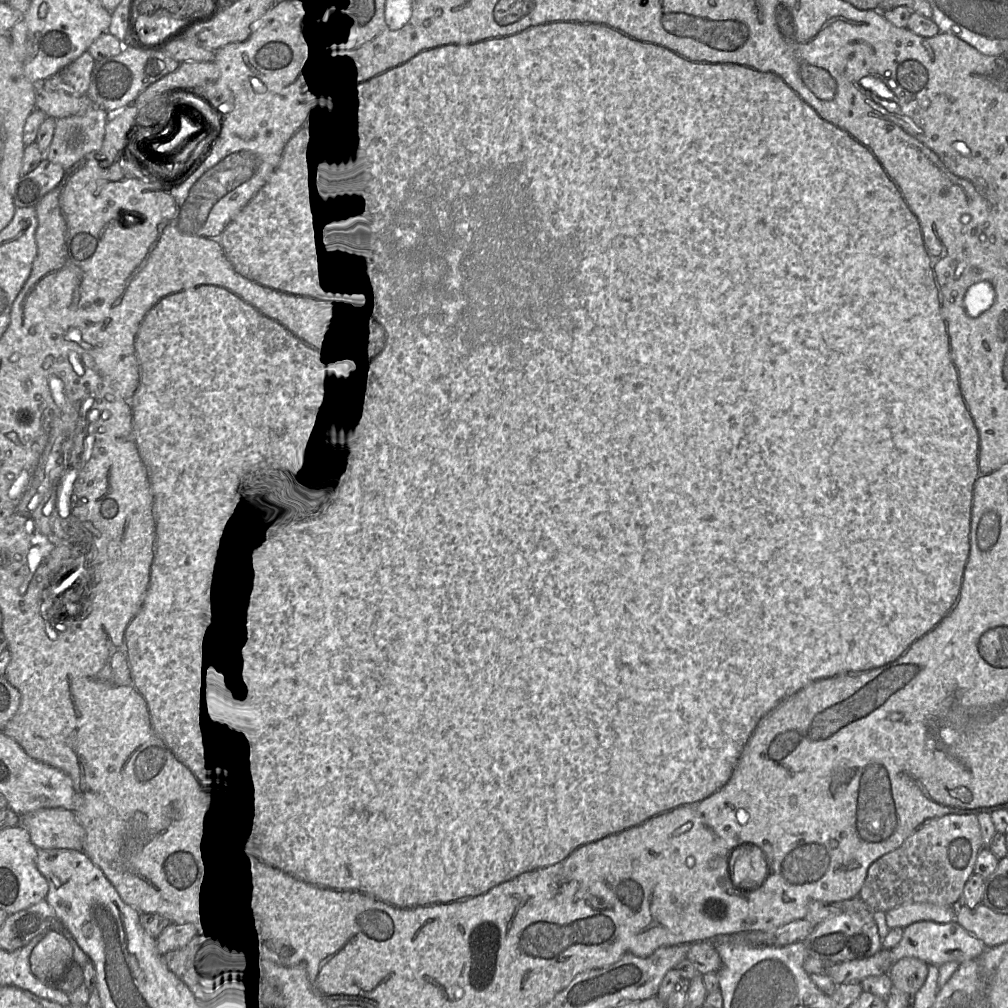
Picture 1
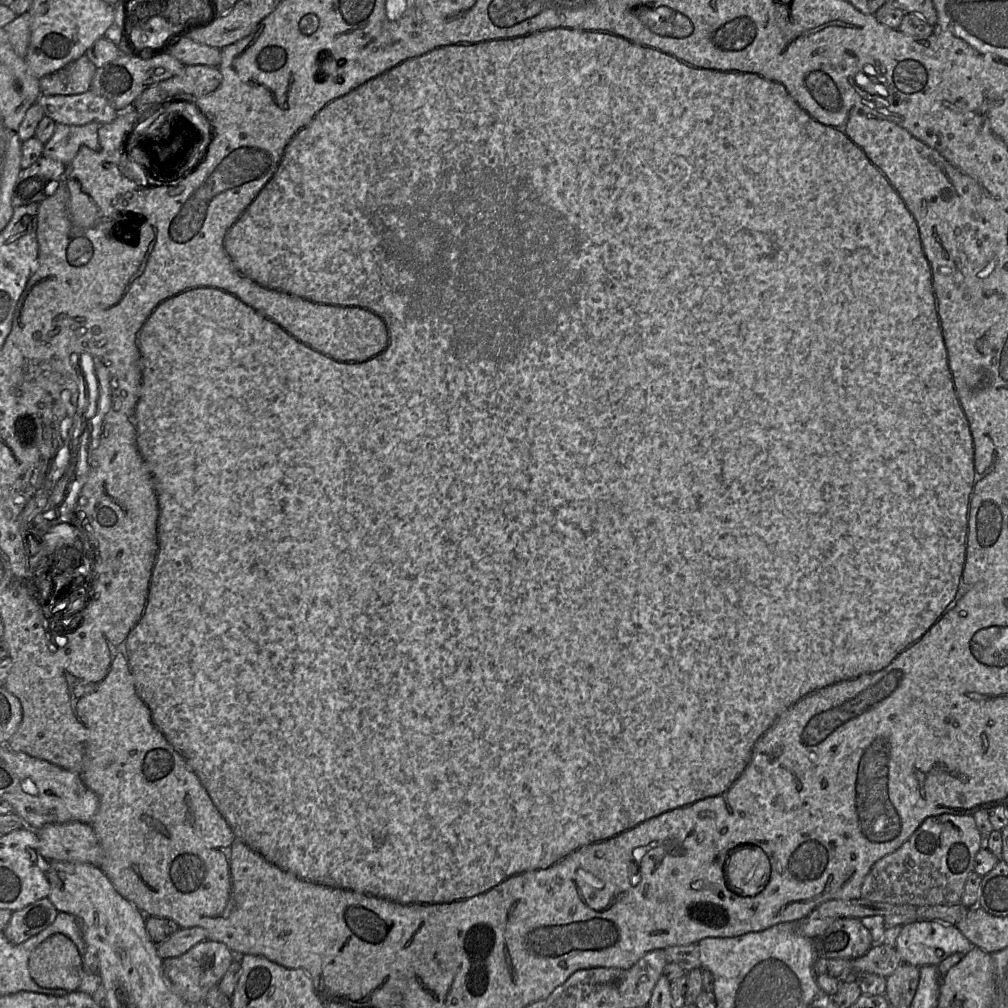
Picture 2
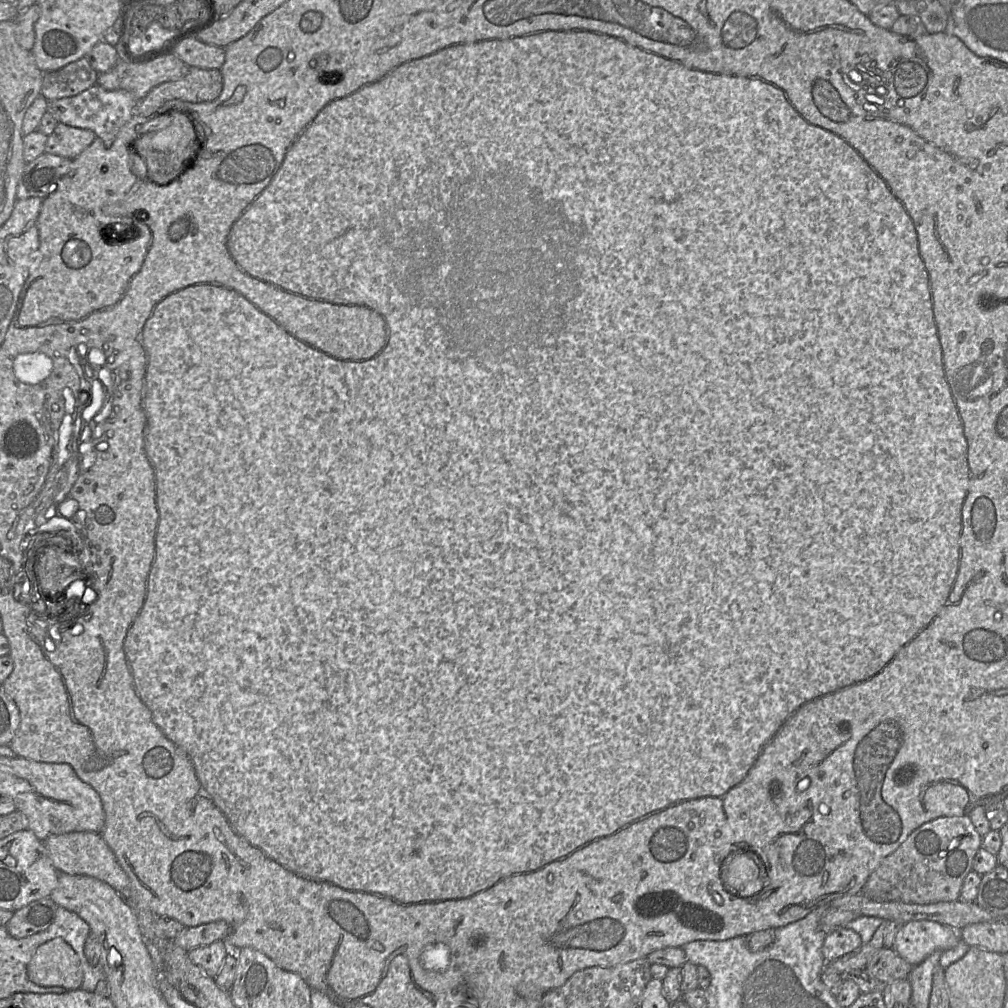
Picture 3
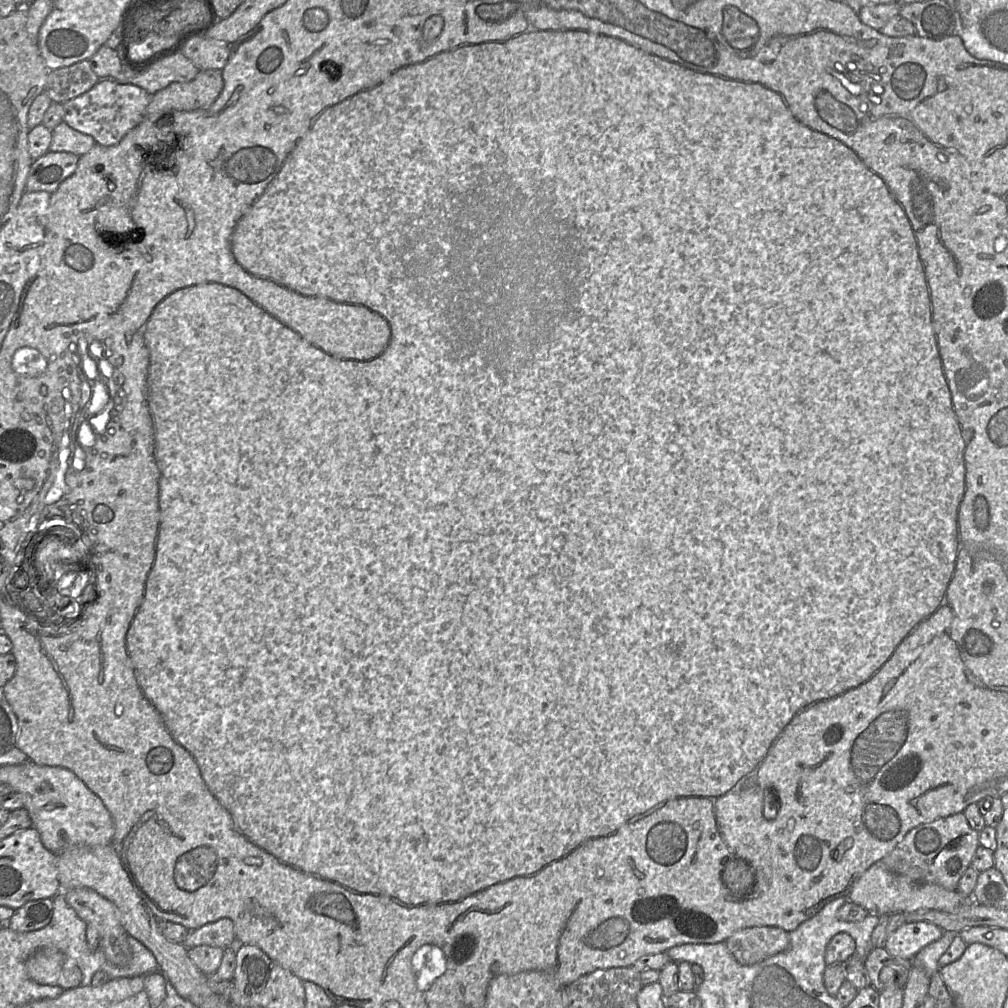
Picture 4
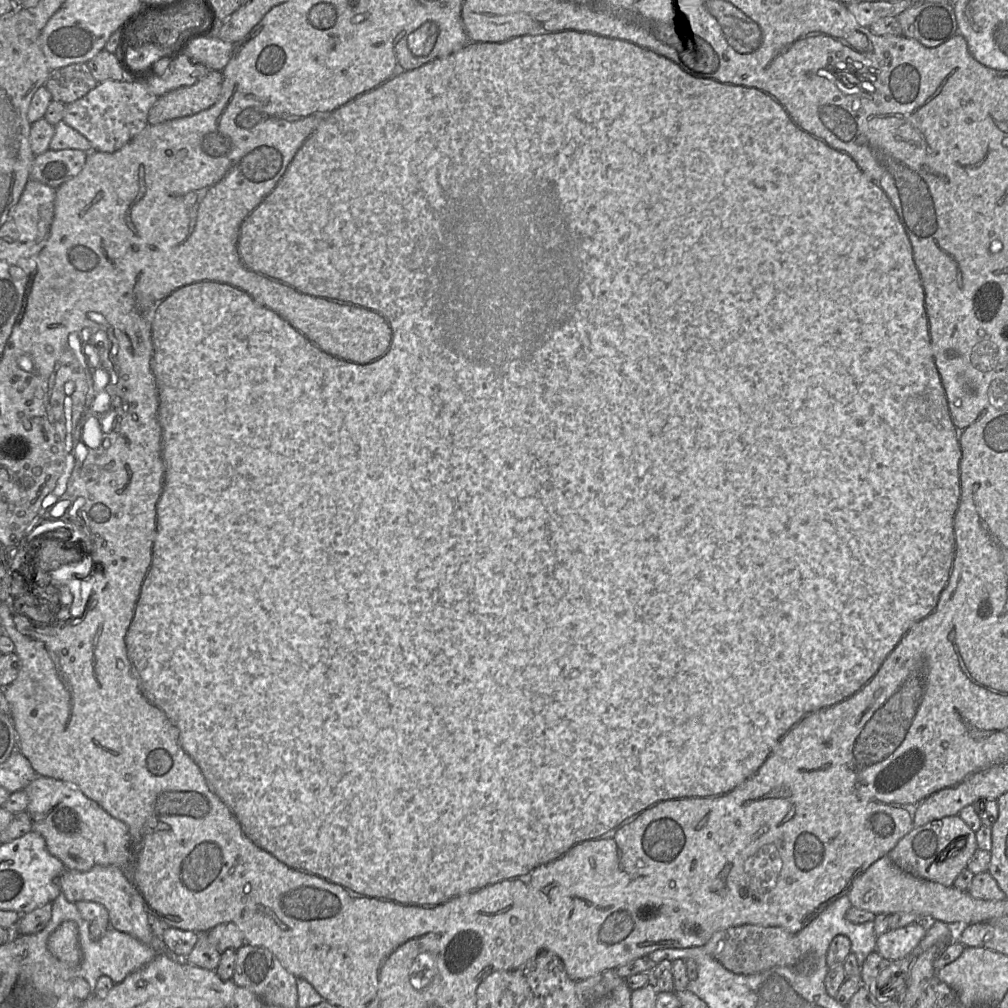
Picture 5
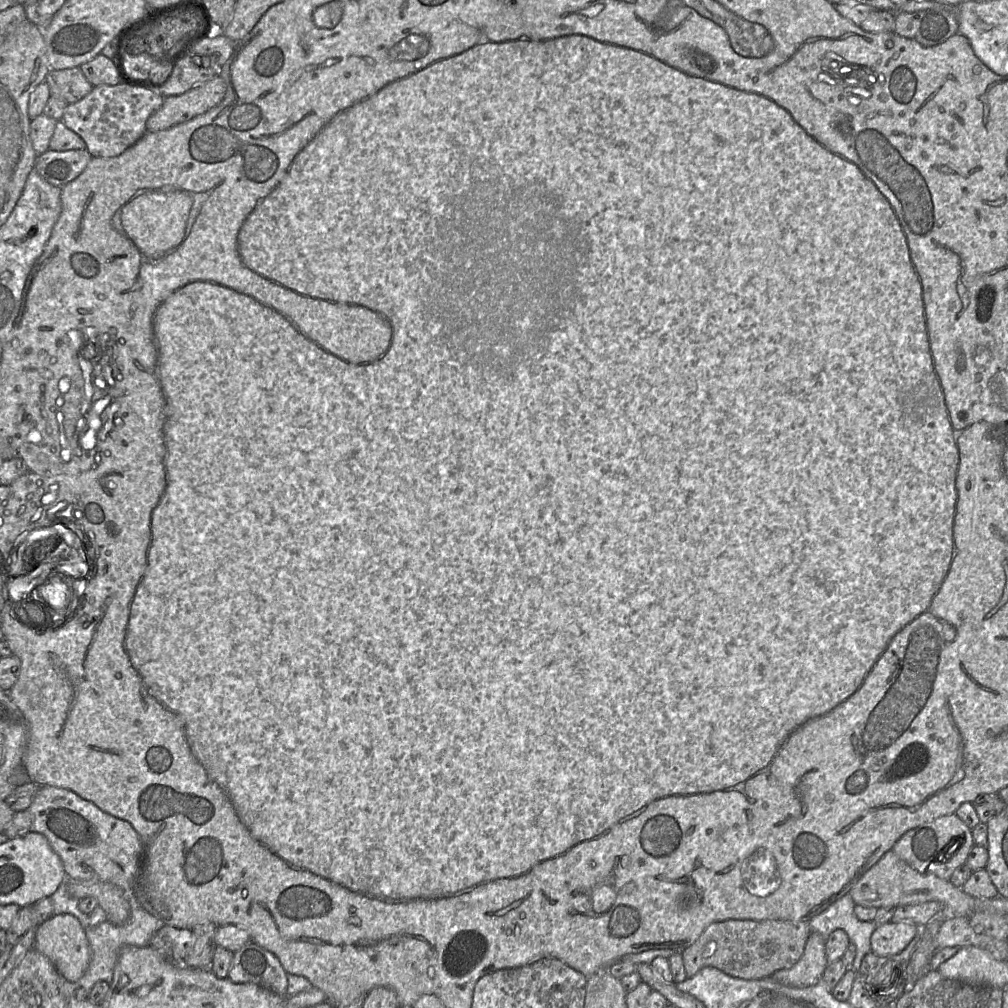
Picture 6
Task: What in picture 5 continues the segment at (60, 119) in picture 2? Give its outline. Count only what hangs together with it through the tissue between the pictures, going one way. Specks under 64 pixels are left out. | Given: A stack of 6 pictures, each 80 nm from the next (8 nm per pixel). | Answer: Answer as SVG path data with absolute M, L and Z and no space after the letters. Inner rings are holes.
M106 80L82 98L65 105L63 121L86 137L92 150L112 153L148 125L148 112L157 99L158 96L140 82Z

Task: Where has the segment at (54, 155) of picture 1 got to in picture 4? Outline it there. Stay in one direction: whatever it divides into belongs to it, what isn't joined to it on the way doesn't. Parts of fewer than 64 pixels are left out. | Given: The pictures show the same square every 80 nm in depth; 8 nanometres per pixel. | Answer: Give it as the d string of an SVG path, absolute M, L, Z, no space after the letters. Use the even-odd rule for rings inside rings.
M64 121L51 131L50 152L70 152L80 157L88 153L96 143L92 136L71 128Z

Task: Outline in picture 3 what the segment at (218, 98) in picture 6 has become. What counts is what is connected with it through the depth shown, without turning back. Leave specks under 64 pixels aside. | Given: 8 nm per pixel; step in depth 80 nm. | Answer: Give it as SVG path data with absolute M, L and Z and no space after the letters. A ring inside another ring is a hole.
M191 67L182 78L164 82L154 87L143 99L138 100L135 115L151 116L171 100L210 102L220 95L222 88L223 77L220 70Z

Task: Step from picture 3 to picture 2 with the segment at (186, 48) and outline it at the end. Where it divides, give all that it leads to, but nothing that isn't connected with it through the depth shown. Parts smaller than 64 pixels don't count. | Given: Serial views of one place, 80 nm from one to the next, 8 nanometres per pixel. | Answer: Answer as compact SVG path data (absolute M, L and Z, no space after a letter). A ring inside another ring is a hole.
M189 37L173 44L169 54L188 65L207 65L219 67L221 62L221 49L198 43Z

